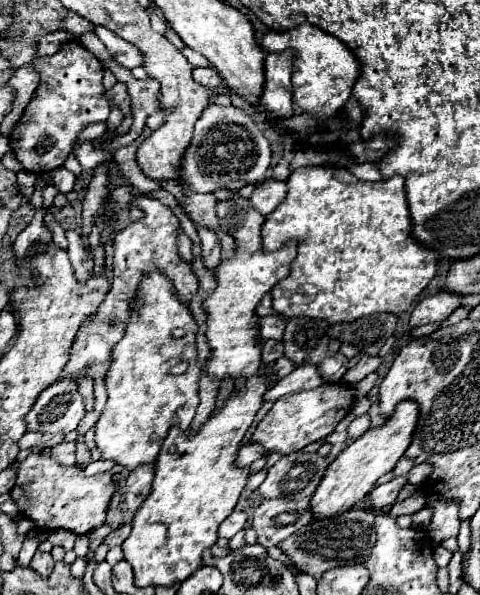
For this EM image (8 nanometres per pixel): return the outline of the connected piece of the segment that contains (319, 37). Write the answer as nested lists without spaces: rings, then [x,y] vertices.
[[[310,23],[298,25],[294,31],[288,33],[274,33],[268,31],[260,43],[264,53],[280,53],[284,49],[292,49],[296,53],[294,57],[294,101],[296,105],[308,113],[314,115],[314,119],[324,121],[348,101],[350,89],[360,75],[360,65],[352,51],[344,47],[344,43],[330,33],[322,31],[320,27],[314,27]]]

